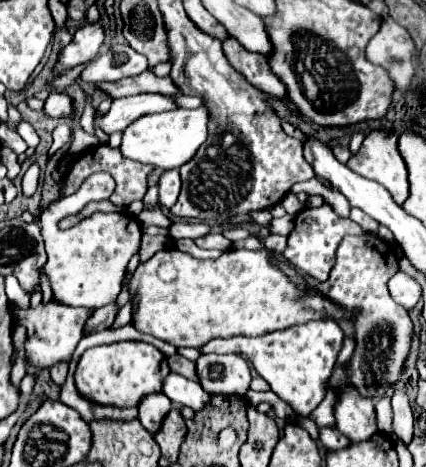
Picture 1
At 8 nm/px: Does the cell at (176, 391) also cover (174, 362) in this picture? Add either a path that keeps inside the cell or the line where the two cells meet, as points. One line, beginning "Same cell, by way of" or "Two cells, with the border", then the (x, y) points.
Two cells, with the border (170, 372), (178, 373), (180, 376), (186, 377), (187, 379), (198, 381)

